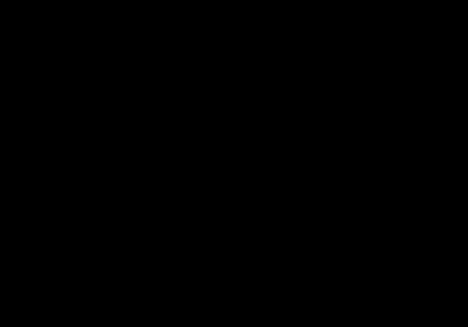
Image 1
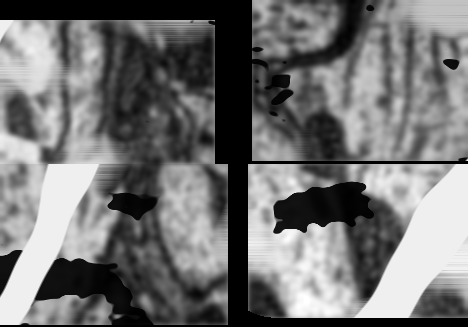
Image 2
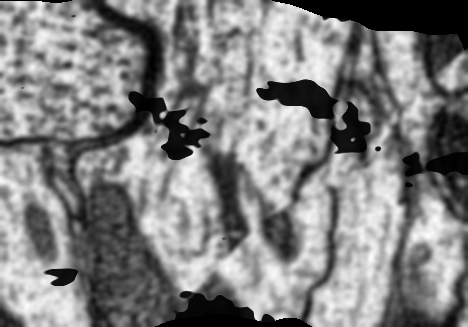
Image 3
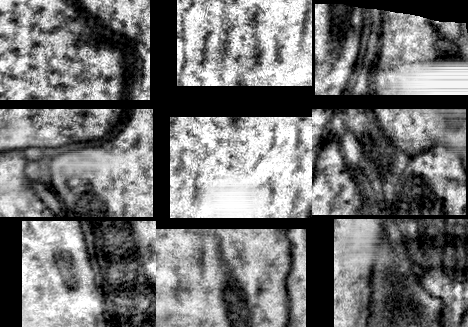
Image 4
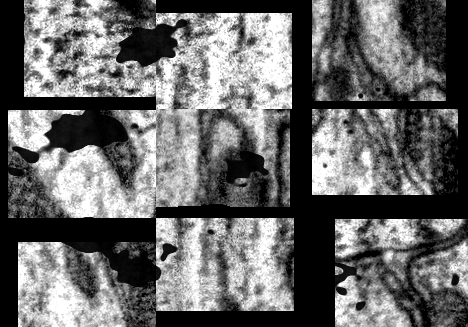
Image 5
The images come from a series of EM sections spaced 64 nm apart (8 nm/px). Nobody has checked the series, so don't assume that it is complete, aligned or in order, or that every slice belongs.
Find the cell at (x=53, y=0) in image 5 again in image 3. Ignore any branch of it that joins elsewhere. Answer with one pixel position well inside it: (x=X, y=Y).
(x=47, y=65)

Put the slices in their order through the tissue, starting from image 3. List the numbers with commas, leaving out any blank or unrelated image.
3, 5, 4, 2

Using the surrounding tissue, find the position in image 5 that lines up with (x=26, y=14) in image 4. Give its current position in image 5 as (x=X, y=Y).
(x=56, y=6)

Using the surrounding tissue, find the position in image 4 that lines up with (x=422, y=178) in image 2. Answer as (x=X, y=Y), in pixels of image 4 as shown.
(x=189, y=276)

